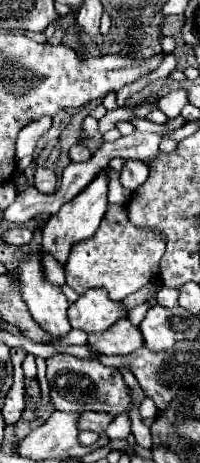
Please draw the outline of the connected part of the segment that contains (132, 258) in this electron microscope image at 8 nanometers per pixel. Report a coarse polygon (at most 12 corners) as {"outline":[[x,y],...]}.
{"outline":[[109,205],[73,245],[67,285],[121,301],[153,281],[165,239]]}

